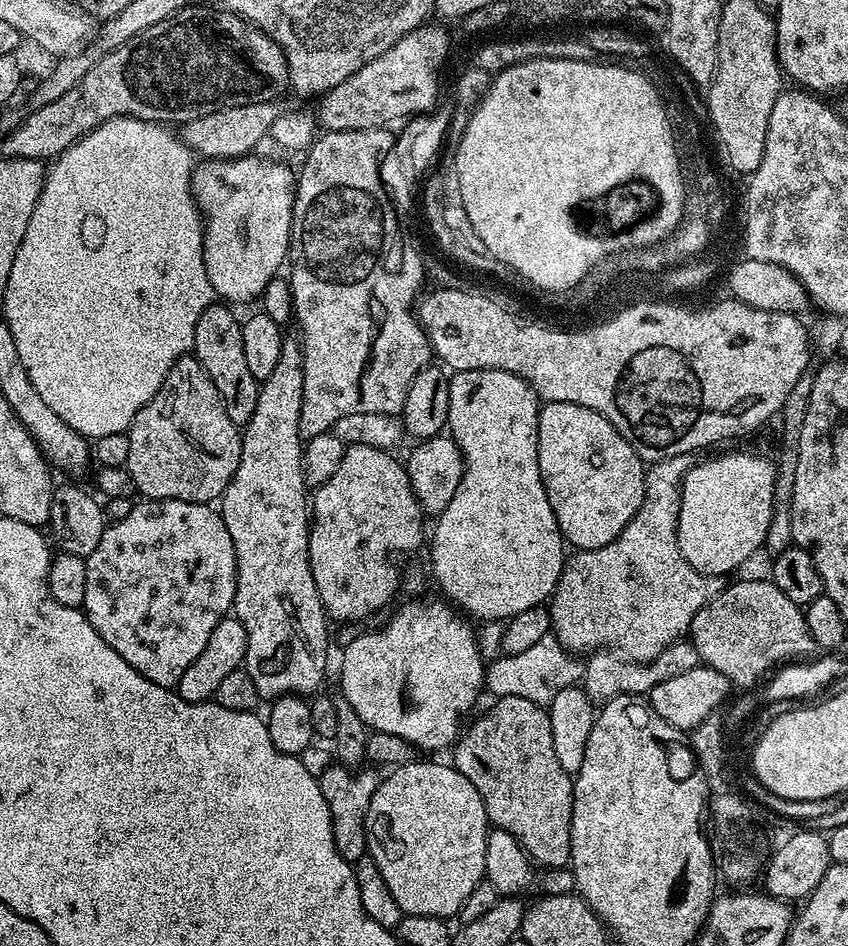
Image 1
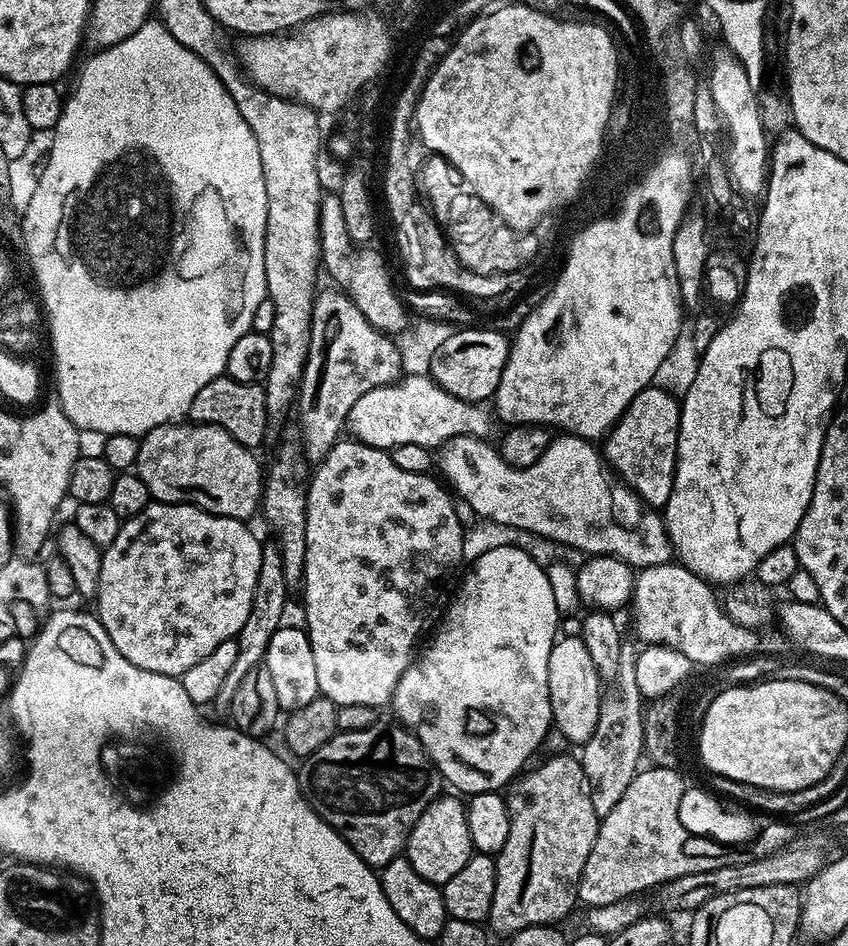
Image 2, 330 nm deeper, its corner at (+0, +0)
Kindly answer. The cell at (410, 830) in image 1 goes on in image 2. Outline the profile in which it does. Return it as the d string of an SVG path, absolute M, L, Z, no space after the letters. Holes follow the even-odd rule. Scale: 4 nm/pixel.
M441 794L429 804L428 809L420 815L418 822L410 830L406 845L406 855L414 870L418 870L422 878L437 886L442 886L447 880L454 878L454 874L458 874L458 870L462 870L462 866L466 866L466 862L474 854L465 801L452 796Z

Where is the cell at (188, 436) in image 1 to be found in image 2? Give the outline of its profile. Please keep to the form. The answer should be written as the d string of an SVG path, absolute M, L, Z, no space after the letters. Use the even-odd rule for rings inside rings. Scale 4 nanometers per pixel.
M173 422L163 424L144 433L139 441L134 472L146 484L151 499L162 504L192 504L196 508L205 508L210 514L234 518L245 522L257 515L262 504L264 480L262 468L256 461L257 453L242 446L226 430L216 424L197 424L195 422Z

